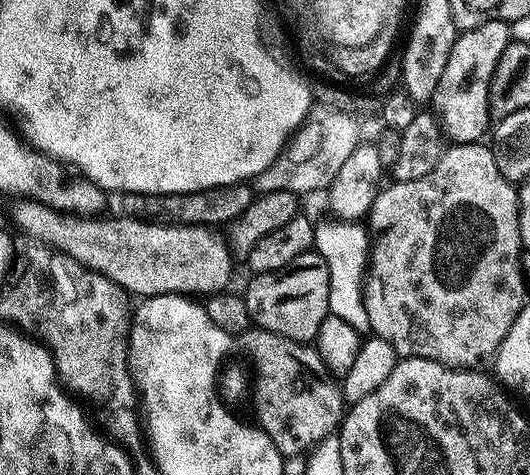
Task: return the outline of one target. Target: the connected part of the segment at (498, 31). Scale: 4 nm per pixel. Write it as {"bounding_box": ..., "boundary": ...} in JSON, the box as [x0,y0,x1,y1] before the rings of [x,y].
{"bounding_box":[432,20,510,144],"boundary":[[[486,20],[480,26],[459,31],[454,38],[452,54],[448,54],[448,66],[444,66],[444,74],[440,74],[440,82],[436,82],[436,90],[432,97],[433,115],[442,127],[443,137],[454,144],[476,144],[487,135],[492,124],[490,114],[490,83],[496,70],[496,62],[500,62],[500,54],[504,54],[510,45],[510,25],[505,20]]]}

